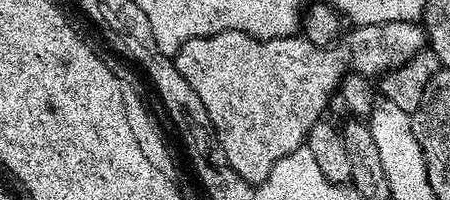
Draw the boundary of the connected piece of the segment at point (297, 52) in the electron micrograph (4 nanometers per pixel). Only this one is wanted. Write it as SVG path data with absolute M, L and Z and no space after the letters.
M384 21L383 23L371 23L370 25L353 25L350 30L350 33L349 30L342 32L340 41L327 49L311 43L303 35L276 37L275 39L260 41L258 37L252 37L243 31L223 31L215 35L187 39L187 43L183 43L183 47L179 47L179 51L175 55L179 75L183 75L183 79L187 79L187 83L191 83L191 88L194 89L195 95L199 95L199 99L203 99L203 107L207 107L207 115L211 115L211 123L219 135L219 143L223 147L223 151L227 155L227 163L231 163L233 170L244 181L250 183L266 181L271 175L271 167L275 167L277 161L283 159L284 156L291 155L296 149L305 145L305 140L311 131L311 127L326 116L325 108L328 107L329 100L332 97L334 100L335 94L341 88L341 80L348 73L358 73L370 79L380 78L382 73L389 73L395 67L403 67L403 63L407 63L412 57L419 55L419 51L426 48L427 45L425 30L417 21Z

